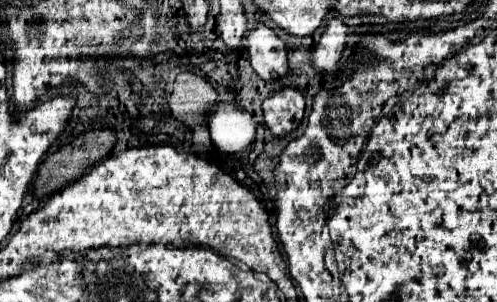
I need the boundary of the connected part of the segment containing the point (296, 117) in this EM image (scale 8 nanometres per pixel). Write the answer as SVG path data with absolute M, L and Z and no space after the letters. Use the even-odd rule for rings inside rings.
M283 87L263 101L265 125L275 137L291 133L305 113L305 97L297 87Z

